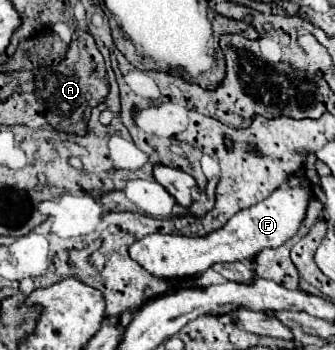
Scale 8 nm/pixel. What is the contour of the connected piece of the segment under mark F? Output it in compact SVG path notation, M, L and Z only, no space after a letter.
M300 179L298 185L276 189L264 201L252 205L250 209L238 211L232 219L228 219L224 227L208 235L186 237L186 235L152 233L134 241L128 247L128 253L136 263L140 263L154 277L164 277L164 279L178 279L178 277L184 279L212 267L214 263L244 261L254 257L258 251L266 247L280 247L284 241L294 237L306 215L306 205L310 195L312 195L312 185Z

